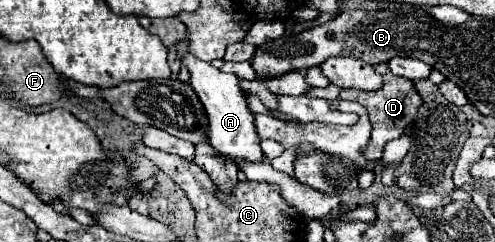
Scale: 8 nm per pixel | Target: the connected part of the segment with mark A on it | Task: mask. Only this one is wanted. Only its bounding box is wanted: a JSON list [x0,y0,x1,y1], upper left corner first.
[182,53,264,161]

